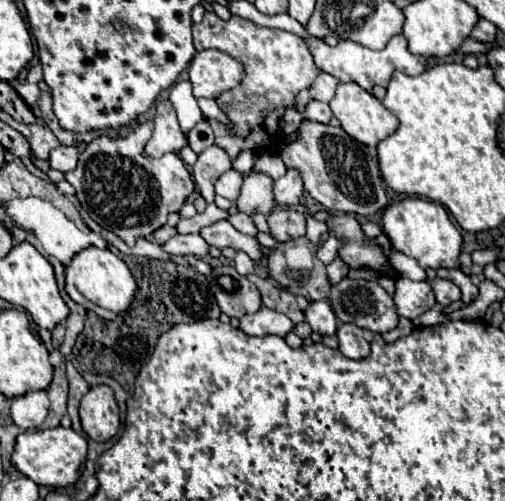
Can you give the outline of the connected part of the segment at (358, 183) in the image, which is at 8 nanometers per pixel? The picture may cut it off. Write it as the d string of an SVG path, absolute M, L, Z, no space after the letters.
M309 119L299 125L297 133L299 137L287 143L281 157L287 167L301 171L305 189L313 199L323 203L327 211L373 215L385 209L387 195L379 173L379 161L377 157L369 155L369 149L363 143L357 143L341 127Z

